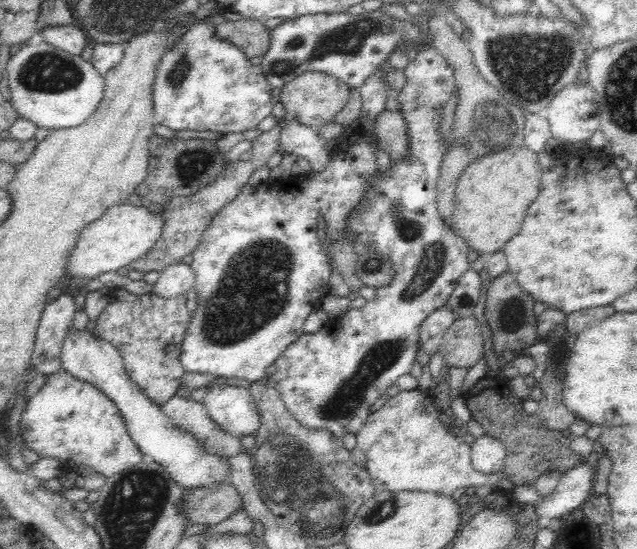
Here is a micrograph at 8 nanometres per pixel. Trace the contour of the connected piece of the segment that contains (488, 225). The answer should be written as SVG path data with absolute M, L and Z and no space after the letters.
M525 145L487 153L473 160L458 178L453 225L457 234L466 240L469 250L486 258L503 247L520 231L526 209L538 195L540 167L536 154Z

